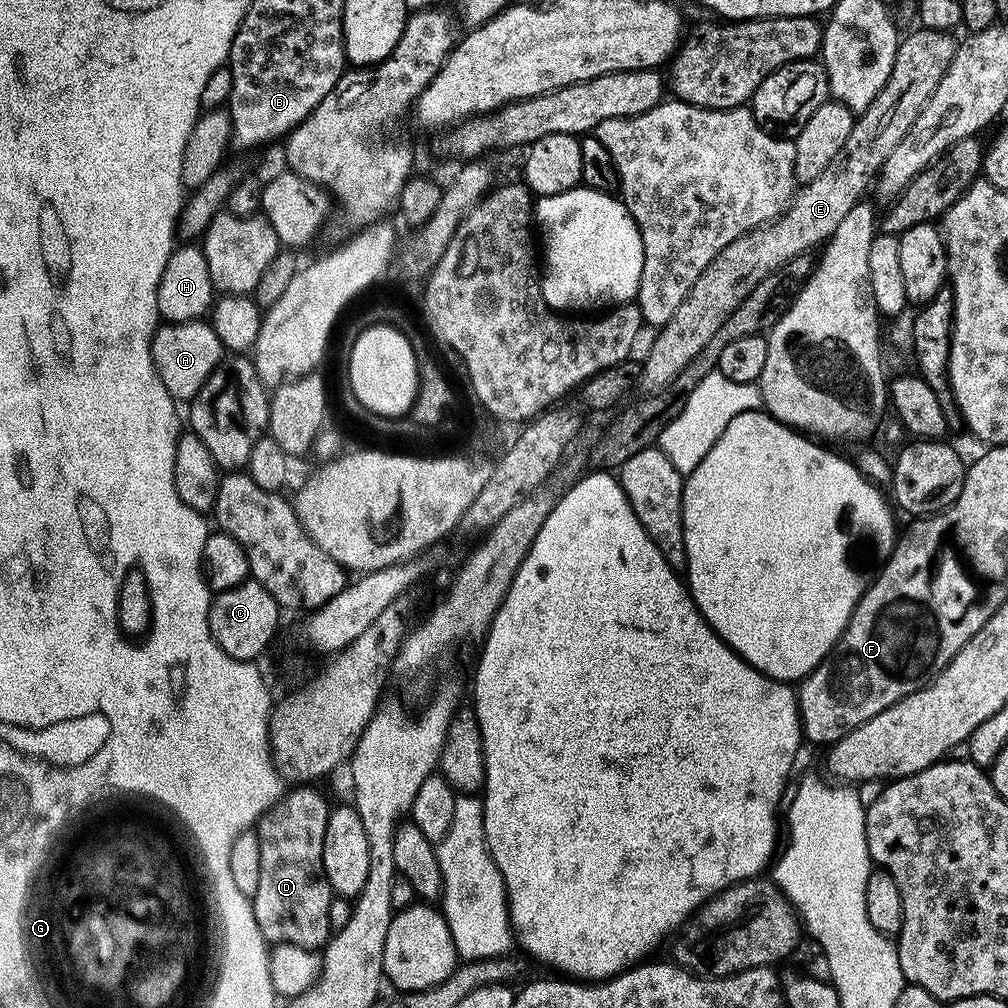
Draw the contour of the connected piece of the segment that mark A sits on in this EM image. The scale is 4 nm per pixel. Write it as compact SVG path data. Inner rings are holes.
M203 319L181 324L161 323L152 336L152 364L156 367L162 386L177 402L191 402L202 390L210 374L220 364L225 348L218 342L211 323Z

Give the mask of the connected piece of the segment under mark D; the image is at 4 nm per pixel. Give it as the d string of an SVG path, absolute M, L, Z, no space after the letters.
M296 786L291 789L293 792L285 791L271 808L268 808L260 815L260 819L254 825L254 831L258 834L258 846L262 850L262 879L258 881L258 890L250 899L252 909L254 910L254 918L258 922L258 930L262 930L265 940L272 946L277 944L293 944L294 946L320 950L323 949L330 939L330 906L334 899L334 893L324 873L324 863L322 862L322 842L326 842L326 822L328 821L330 803L328 804L327 798L316 788L319 787Z

